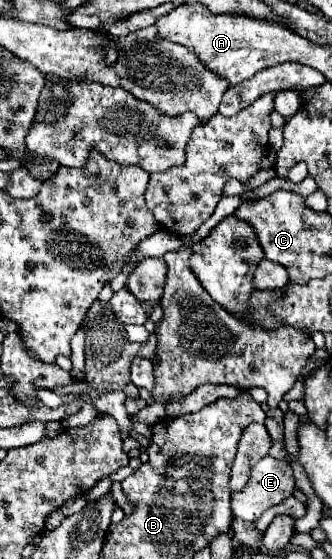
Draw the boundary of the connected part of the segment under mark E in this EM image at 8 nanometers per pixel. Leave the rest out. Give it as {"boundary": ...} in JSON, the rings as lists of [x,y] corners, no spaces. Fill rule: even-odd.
{"boundary":[[[264,457],[250,471],[248,483],[232,493],[232,515],[242,521],[256,521],[268,507],[294,495],[292,469],[282,459]]]}

